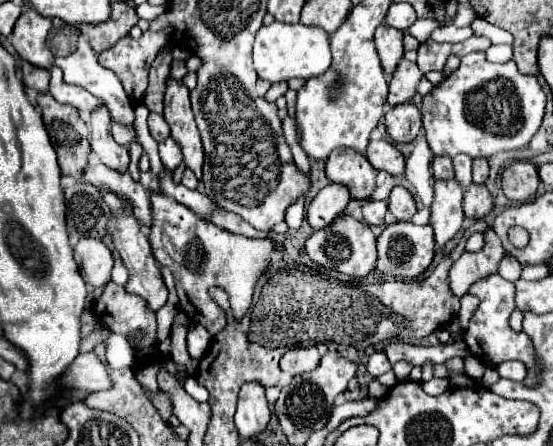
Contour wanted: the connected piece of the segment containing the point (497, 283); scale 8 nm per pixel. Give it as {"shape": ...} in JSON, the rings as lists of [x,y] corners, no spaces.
{"shape":[[[491,274],[479,282],[475,282],[469,288],[469,294],[479,298],[479,306],[473,312],[473,318],[469,320],[469,326],[463,332],[463,340],[469,346],[469,352],[489,366],[499,366],[507,360],[521,360],[527,366],[527,380],[525,384],[535,386],[537,376],[537,364],[535,364],[535,352],[533,344],[529,342],[529,336],[525,332],[515,332],[509,326],[509,316],[515,310],[515,284],[503,280],[499,274]]]}

